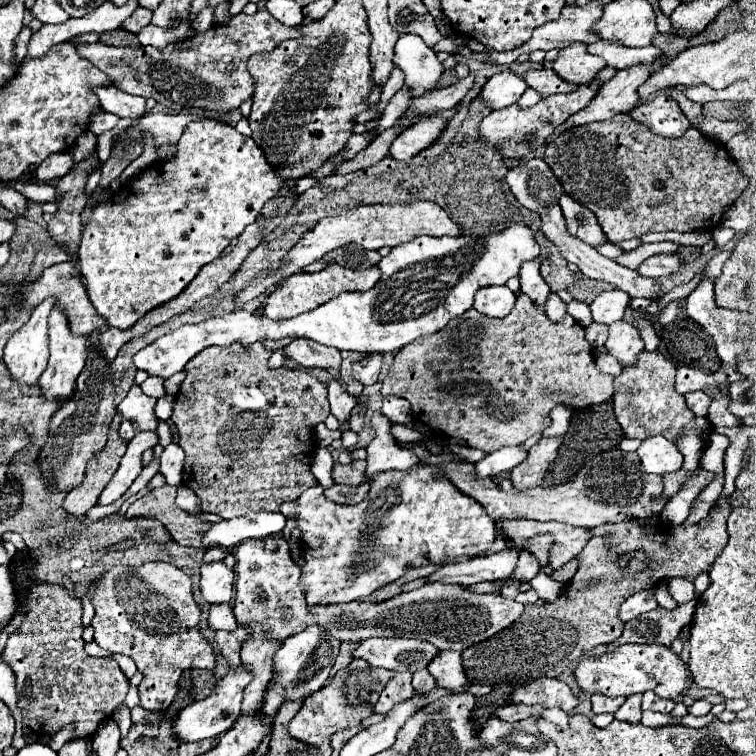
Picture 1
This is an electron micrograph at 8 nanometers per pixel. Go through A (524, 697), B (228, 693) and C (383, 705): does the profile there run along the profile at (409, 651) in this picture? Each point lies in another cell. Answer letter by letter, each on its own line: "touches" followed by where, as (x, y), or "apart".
A: apart
B: apart
C: touches (403, 671)

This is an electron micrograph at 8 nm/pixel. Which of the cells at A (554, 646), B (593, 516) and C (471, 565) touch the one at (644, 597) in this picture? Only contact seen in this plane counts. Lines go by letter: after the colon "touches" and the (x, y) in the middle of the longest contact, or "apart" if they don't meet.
A: touches (627, 599)
B: apart
C: apart

